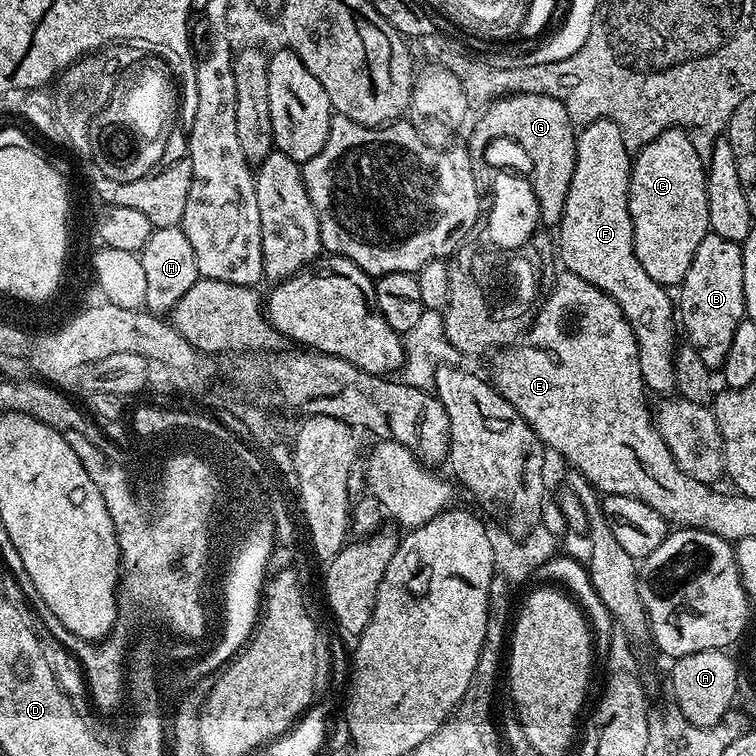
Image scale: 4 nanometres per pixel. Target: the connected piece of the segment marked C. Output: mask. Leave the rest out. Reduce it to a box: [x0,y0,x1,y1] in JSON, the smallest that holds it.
[628,126,710,286]

